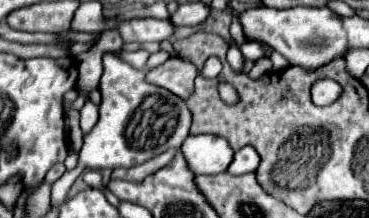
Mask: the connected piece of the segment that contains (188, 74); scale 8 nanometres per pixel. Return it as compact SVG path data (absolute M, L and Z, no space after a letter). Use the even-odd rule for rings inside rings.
M167 59L163 65L147 71L147 83L163 87L181 99L189 99L193 95L193 79L197 75L197 67L183 59Z

